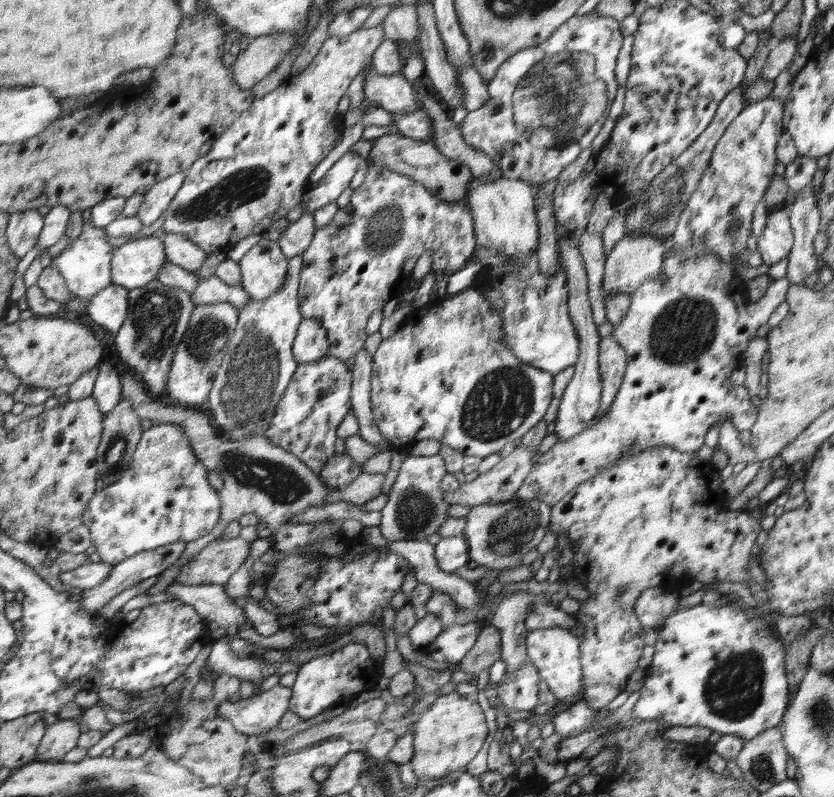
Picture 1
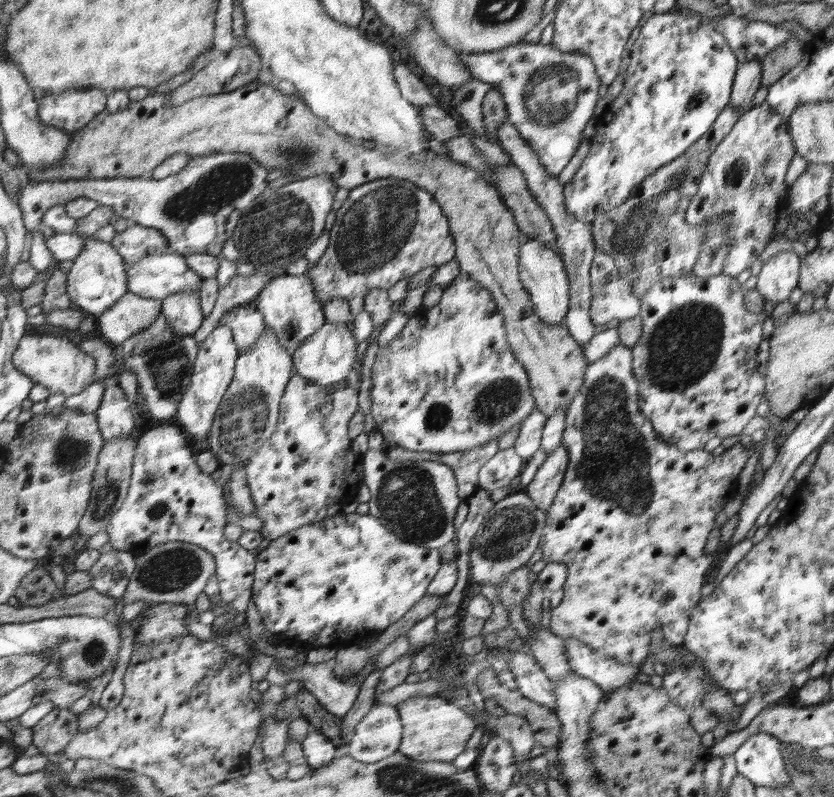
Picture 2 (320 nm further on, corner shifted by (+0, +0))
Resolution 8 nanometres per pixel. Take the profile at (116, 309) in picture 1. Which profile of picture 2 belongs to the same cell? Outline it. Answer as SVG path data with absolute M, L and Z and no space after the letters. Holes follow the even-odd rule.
M127 292L118 303L97 317L97 328L104 340L120 345L131 336L148 328L161 314L163 301L142 298Z

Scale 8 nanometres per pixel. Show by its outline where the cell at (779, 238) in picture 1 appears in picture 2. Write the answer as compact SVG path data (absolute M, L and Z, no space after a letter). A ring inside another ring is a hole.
M780 251L763 263L755 289L770 304L788 303L788 296L799 286L800 257L793 251Z

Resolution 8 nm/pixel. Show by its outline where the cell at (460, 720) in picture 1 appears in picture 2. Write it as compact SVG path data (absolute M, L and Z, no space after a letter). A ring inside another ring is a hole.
M416 695L406 702L398 704L398 715L402 722L402 738L398 752L417 761L453 762L454 758L465 750L466 742L476 730L476 722L447 698Z

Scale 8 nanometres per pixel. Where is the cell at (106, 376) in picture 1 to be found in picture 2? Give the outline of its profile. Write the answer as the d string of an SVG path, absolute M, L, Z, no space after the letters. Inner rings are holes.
M118 384L105 387L96 416L104 440L131 434L137 422L136 415L132 414L131 403Z

